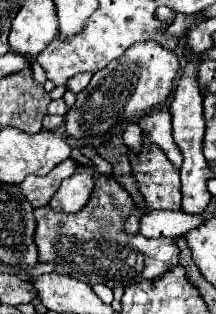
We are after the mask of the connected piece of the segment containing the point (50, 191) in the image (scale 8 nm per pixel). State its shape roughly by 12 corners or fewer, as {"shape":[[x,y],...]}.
{"shape":[[68,157],[48,175],[28,175],[20,189],[32,207],[48,205],[82,165]]}

